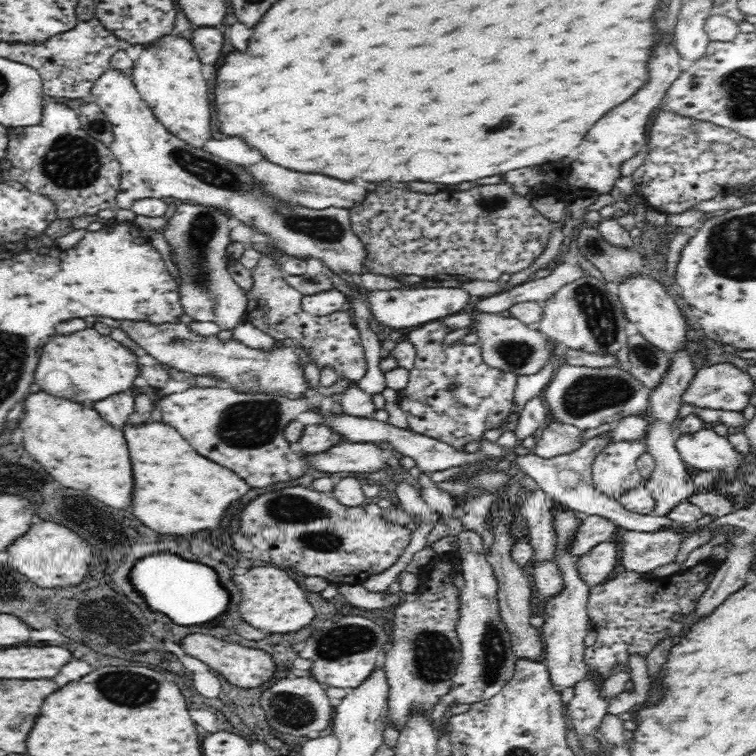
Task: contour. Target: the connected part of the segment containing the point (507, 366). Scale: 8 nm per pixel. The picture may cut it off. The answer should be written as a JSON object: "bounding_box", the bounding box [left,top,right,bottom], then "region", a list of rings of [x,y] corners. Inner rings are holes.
{"bounding_box":[470,313,554,375],"region":[[[475,313],[470,332],[477,336],[483,361],[490,368],[520,375],[536,374],[554,353],[551,342],[538,328],[522,324],[513,317],[486,313]]]}

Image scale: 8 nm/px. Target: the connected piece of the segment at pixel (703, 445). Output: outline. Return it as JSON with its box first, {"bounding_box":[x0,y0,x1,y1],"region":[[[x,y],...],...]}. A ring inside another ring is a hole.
{"bounding_box":[674,429,742,474],"region":[[[711,429],[676,434],[674,441],[680,458],[691,471],[729,470],[734,474],[740,468],[742,459],[728,442],[727,437],[718,435]]]}

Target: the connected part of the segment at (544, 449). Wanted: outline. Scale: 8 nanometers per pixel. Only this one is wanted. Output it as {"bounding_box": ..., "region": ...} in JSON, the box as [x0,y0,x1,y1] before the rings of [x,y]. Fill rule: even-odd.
{"bounding_box":[534,419,582,458],"region":[[[548,419],[539,441],[534,446],[535,454],[550,458],[572,452],[580,447],[577,440],[581,432],[582,430],[578,430],[571,424]]]}

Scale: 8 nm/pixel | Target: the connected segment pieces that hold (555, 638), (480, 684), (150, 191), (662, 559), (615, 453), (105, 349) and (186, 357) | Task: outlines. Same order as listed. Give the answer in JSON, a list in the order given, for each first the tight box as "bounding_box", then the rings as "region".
[{"bounding_box":[540,506,591,694],"region":[[[558,506],[555,512],[554,527],[559,537],[556,559],[558,559],[558,566],[562,571],[565,588],[562,593],[556,594],[552,600],[546,602],[546,606],[544,606],[545,622],[540,627],[540,633],[544,646],[543,661],[546,663],[550,682],[562,694],[566,688],[572,688],[588,673],[585,662],[584,638],[591,627],[587,611],[590,587],[580,580],[577,565],[574,563],[576,560],[572,560],[568,555],[568,544],[576,536],[576,530],[581,525],[582,517],[567,507]]]},{"bounding_box":[446,530,516,704],"region":[[[464,530],[459,539],[458,558],[462,563],[464,588],[459,598],[456,632],[461,642],[461,662],[452,677],[446,698],[453,704],[474,704],[492,698],[514,674],[516,657],[511,649],[510,631],[500,613],[499,583],[485,557],[484,542],[474,532]]]},{"bounding_box":[87,70,368,282],"region":[[[108,70],[96,81],[92,87],[91,96],[87,100],[102,109],[113,127],[113,139],[108,147],[122,168],[122,182],[120,182],[117,194],[116,209],[131,210],[134,202],[144,200],[144,198],[157,198],[158,200],[176,198],[177,203],[191,202],[208,208],[217,208],[228,218],[233,218],[240,224],[246,224],[255,232],[263,234],[266,237],[267,246],[278,250],[287,258],[300,258],[305,261],[306,258],[318,258],[334,274],[347,274],[358,282],[362,274],[368,272],[366,269],[368,251],[366,251],[366,245],[362,244],[362,239],[352,229],[349,209],[332,207],[320,210],[294,203],[288,204],[288,201],[282,201],[282,199],[274,197],[270,191],[266,191],[266,185],[262,184],[262,181],[258,182],[252,176],[252,172],[248,172],[248,168],[220,160],[202,147],[192,146],[192,144],[180,140],[180,137],[171,133],[160,123],[154,111],[142,100],[129,73]]]},{"bounding_box":[620,531,684,575],"region":[[[674,531],[622,532],[620,560],[625,570],[644,575],[671,563],[678,555],[684,537]]]},{"bounding_box":[592,438,647,500],"region":[[[644,438],[606,447],[592,463],[595,490],[618,500],[628,490],[644,484],[645,478],[636,466],[637,458],[644,452],[647,452]]]},{"bounding_box":[35,328,139,402],"region":[[[86,328],[82,332],[50,336],[42,345],[35,382],[52,396],[64,396],[76,402],[82,402],[84,398],[102,400],[133,386],[132,378],[139,374],[138,366],[132,351],[118,344],[109,334],[102,336],[94,328]]]},{"bounding_box":[121,320,308,398],"region":[[[123,320],[121,328],[134,342],[145,348],[148,354],[154,356],[159,365],[195,375],[216,377],[218,381],[222,379],[222,382],[239,392],[282,393],[290,398],[298,398],[308,389],[303,377],[303,358],[294,348],[276,345],[271,353],[264,353],[238,341],[228,340],[224,343],[217,336],[198,336],[187,324],[178,321],[154,324],[147,320]]]}]

